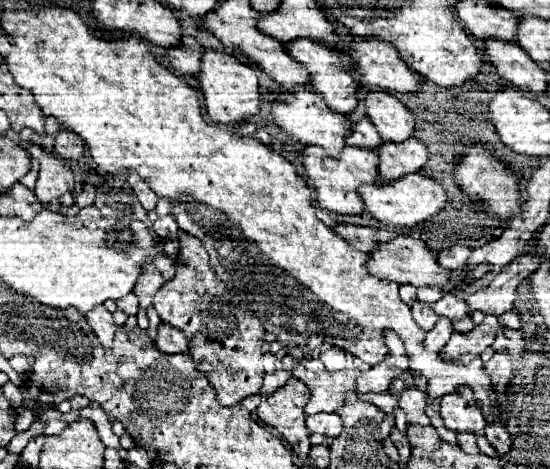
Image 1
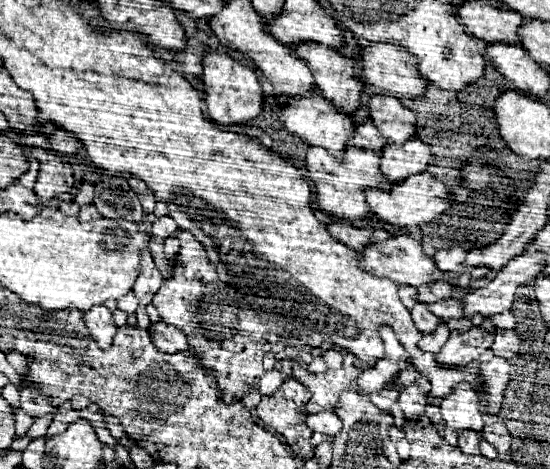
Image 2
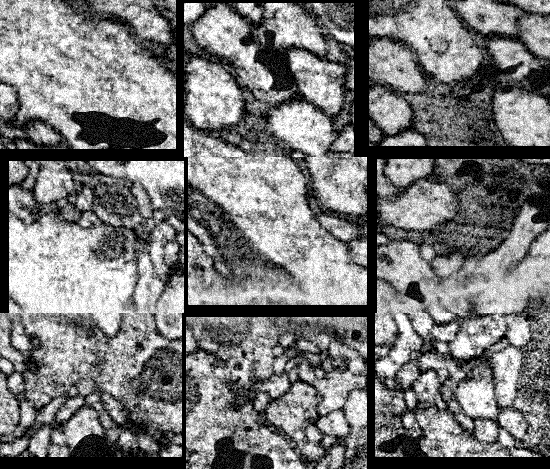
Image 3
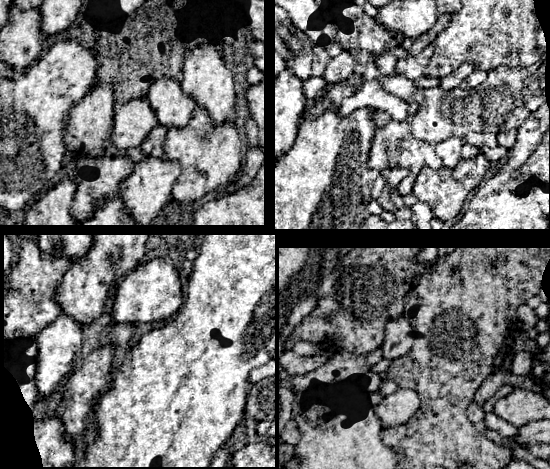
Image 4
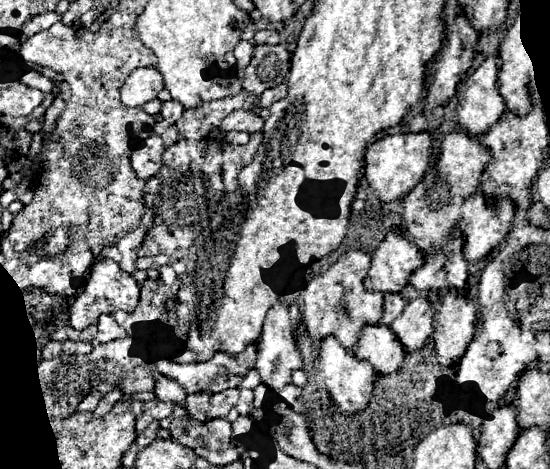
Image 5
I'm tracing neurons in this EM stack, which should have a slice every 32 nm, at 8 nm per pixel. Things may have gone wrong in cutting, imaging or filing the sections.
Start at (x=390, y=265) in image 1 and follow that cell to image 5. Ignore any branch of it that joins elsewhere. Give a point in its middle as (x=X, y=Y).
(x=278, y=355)

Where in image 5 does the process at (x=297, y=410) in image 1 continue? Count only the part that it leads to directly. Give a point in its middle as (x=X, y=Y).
(x=108, y=289)

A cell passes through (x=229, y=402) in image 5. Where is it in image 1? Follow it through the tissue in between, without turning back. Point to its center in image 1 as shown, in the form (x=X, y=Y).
(x=427, y=319)

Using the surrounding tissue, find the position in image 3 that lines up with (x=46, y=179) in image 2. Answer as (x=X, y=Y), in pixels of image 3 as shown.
(x=46, y=185)

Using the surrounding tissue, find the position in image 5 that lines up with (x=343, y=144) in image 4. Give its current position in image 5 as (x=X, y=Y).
(x=214, y=326)

